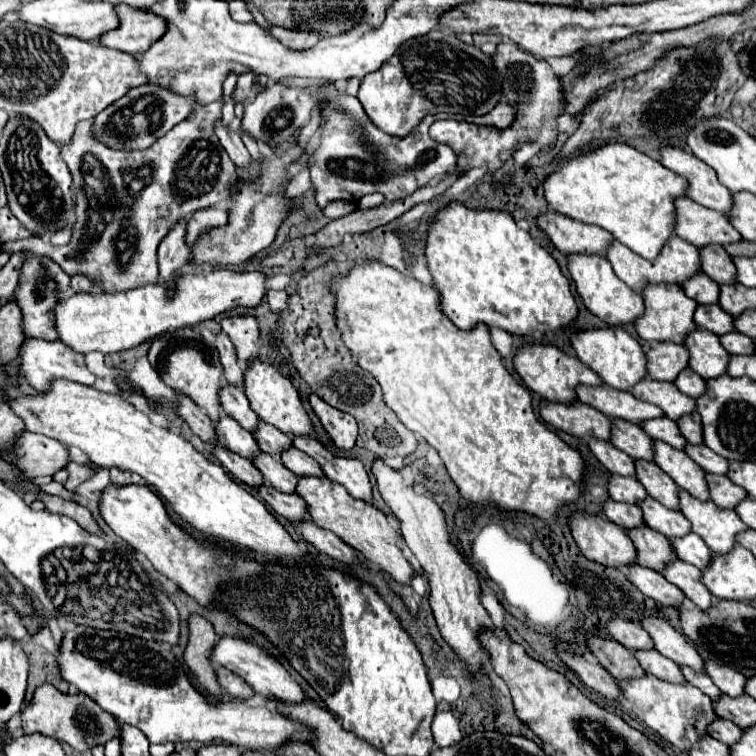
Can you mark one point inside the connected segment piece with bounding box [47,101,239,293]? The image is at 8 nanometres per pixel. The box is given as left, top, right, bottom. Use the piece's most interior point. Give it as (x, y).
(126, 200)

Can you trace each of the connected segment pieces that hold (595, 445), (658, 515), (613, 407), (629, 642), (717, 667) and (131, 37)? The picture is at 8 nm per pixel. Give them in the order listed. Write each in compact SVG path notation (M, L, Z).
M593 437L593 439L589 439L589 449L599 459L599 463L603 467L607 467L611 473L625 475L625 477L627 475L635 475L633 459L629 459L623 451L619 451L617 447L613 447L609 441L597 441Z
M645 497L645 501L641 501L637 505L645 513L645 523L669 539L683 537L691 531L689 521L679 511L671 511L651 497Z
M579 385L577 399L581 403L587 403L587 405L599 409L607 417L625 419L631 423L639 423L639 421L655 419L655 417L663 415L663 411L657 405L639 401L629 391L619 391L619 389L613 389L607 385L601 385L597 389Z
M613 617L613 621L609 621L607 625L611 637L615 641L619 641L623 647L627 647L629 651L633 649L653 649L653 641L649 637L649 633L633 621L625 621L623 617Z
M705 661L705 673L713 679L713 683L729 697L739 697L743 695L745 687L745 675L735 671L729 665L723 665L719 661Z
M119 5L117 11L121 15L121 27L105 33L101 45L125 53L143 53L165 35L167 25L161 15L129 5Z

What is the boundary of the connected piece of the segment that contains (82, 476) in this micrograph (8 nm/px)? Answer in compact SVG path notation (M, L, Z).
M69 461L65 469L67 469L67 473L69 473L67 481L63 483L63 487L65 487L67 491L75 491L77 485L81 485L81 483L85 483L87 479L93 477L93 467L89 467L89 465L79 465L79 463Z

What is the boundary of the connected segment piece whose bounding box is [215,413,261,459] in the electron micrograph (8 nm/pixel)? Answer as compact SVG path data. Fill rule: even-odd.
M221 413L219 421L215 423L215 435L223 447L231 449L233 453L239 453L245 459L253 459L261 453L255 443L255 437L225 413Z

